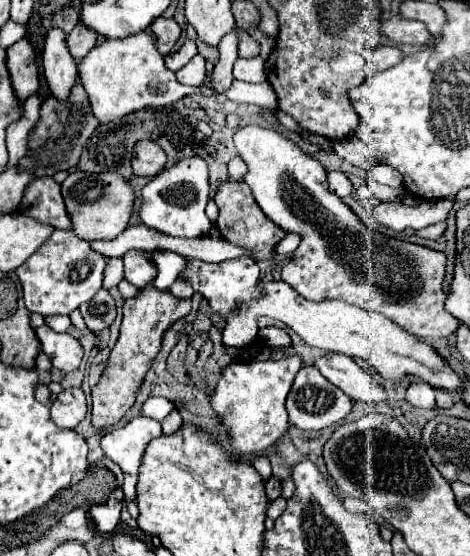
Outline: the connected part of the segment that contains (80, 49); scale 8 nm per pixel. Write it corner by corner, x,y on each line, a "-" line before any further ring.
76,24
76,28
66,36
66,46
74,60
82,60
94,46
96,46
96,34
92,30
84,28
82,24

